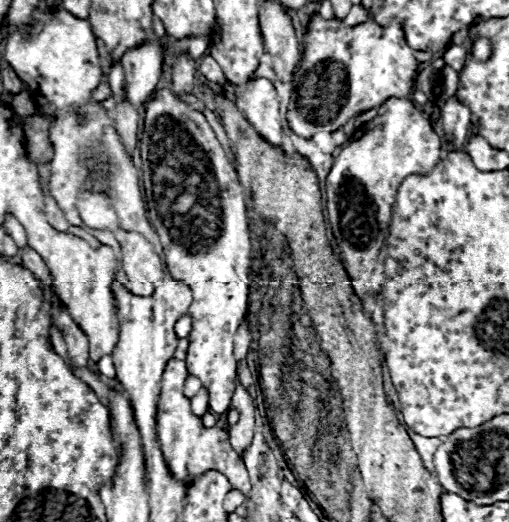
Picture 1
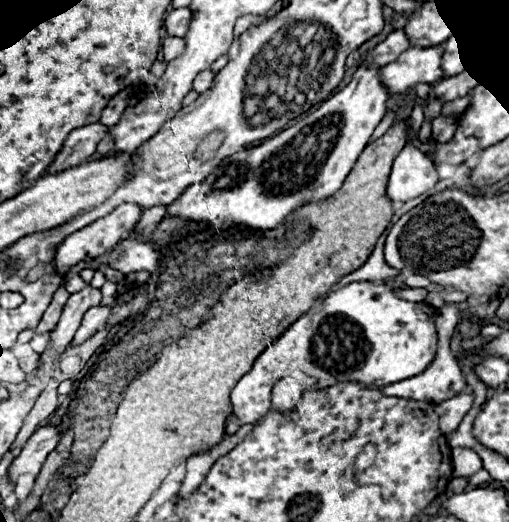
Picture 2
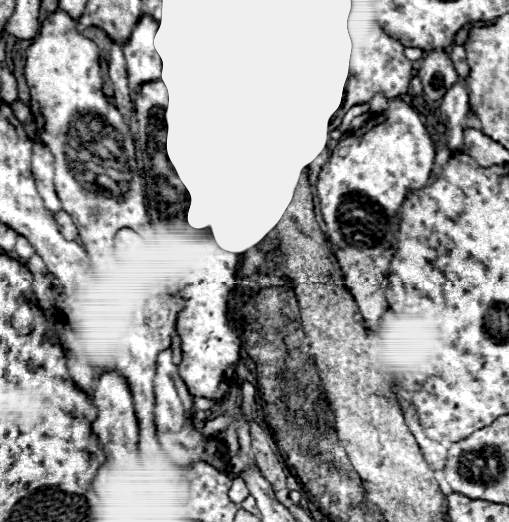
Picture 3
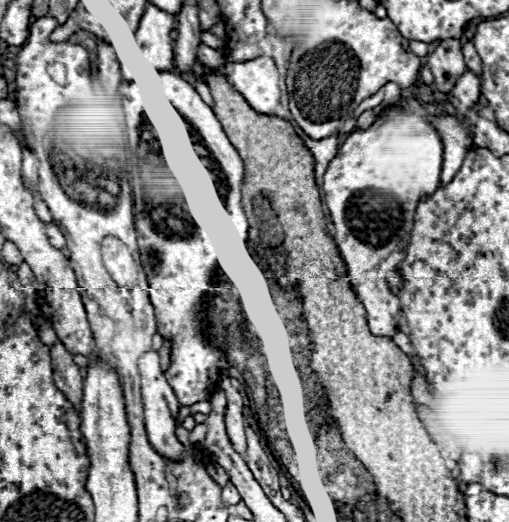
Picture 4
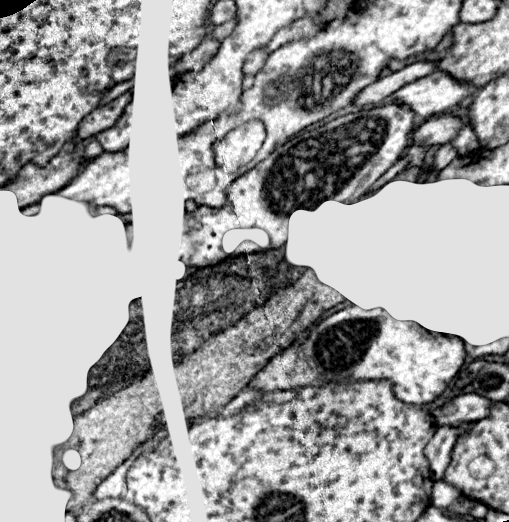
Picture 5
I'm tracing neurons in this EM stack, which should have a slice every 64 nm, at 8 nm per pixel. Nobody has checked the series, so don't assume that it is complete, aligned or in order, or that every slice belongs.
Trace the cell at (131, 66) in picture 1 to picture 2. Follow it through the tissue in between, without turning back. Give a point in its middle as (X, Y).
(415, 66)

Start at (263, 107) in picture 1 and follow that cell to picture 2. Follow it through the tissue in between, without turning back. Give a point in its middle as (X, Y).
(413, 174)

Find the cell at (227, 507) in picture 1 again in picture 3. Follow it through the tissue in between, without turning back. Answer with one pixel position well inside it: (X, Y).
(238, 492)

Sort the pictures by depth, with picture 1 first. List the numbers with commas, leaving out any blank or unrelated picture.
1, 5, 3, 4, 2

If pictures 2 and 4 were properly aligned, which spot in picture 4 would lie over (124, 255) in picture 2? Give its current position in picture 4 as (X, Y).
(183, 382)

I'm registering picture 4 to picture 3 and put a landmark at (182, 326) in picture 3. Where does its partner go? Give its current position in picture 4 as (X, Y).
(168, 332)

